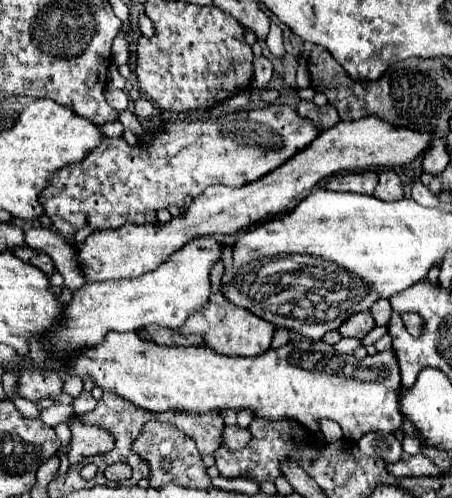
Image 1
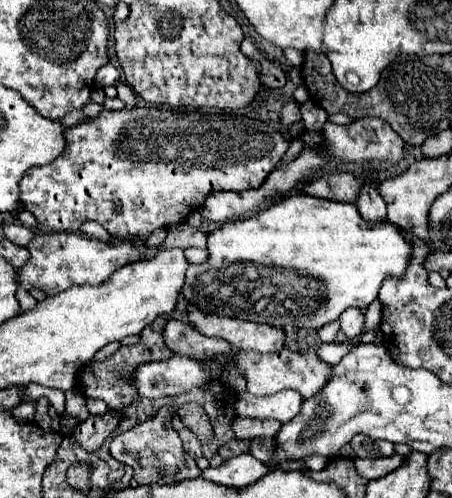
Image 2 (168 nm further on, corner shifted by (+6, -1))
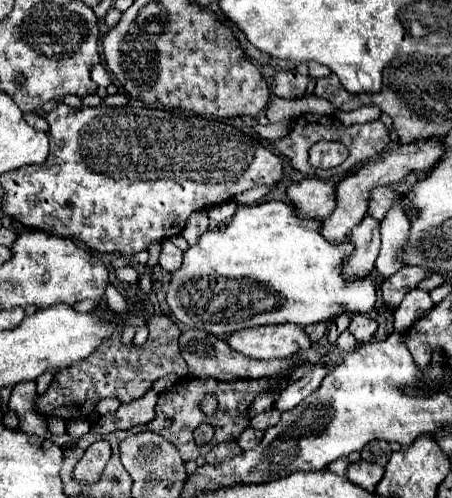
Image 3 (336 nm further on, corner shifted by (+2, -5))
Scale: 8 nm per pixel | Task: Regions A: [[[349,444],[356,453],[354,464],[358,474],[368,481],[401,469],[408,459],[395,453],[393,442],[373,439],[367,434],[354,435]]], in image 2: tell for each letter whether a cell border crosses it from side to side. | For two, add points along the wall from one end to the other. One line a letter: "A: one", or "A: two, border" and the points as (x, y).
A: two, border (394, 453), (374, 458), (356, 457)

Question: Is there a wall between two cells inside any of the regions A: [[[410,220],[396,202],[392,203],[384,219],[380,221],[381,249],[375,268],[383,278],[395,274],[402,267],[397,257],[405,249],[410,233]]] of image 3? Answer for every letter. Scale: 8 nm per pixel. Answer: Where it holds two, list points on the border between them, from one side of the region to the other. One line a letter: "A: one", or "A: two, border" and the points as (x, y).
A: one

